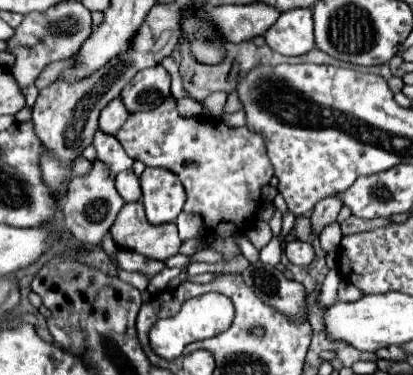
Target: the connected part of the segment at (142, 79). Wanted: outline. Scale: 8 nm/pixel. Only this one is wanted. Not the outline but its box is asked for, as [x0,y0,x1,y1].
[122,64,170,112]

